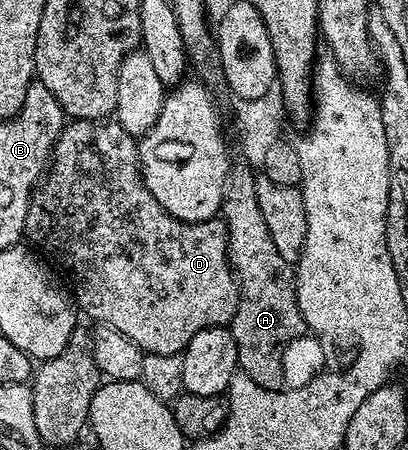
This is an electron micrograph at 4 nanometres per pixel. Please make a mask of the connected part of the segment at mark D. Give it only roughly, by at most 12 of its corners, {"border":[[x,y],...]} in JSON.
{"border":[[71,119],[25,235],[148,355],[227,327],[219,217],[165,213],[117,121]]}

